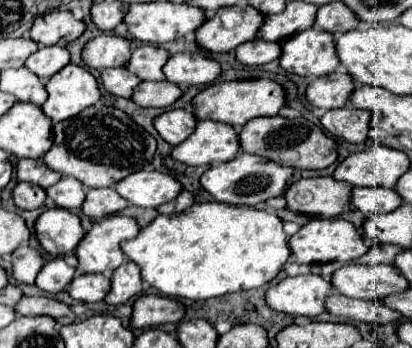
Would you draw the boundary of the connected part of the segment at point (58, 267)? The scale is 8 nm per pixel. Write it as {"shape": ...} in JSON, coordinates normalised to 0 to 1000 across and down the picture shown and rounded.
{"shape":[[[131,741],[131,747],[121,747],[102,764],[102,776],[92,782],[83,816],[107,839],[136,845],[136,839],[165,828],[165,816],[180,799],[180,782],[184,776],[170,770],[150,741]]]}

